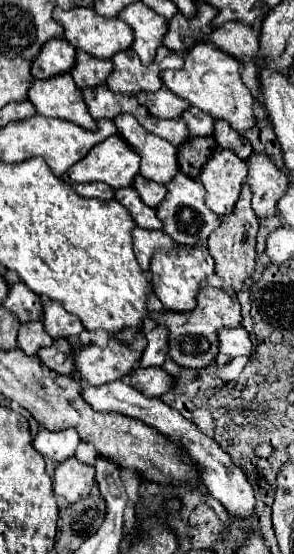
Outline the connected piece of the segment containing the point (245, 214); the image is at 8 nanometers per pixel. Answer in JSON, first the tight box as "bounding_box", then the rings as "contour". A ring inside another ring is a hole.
{"bounding_box":[207,184,259,298],"contour":[[[243,184],[235,212],[229,216],[221,216],[221,226],[207,240],[207,248],[215,260],[215,274],[223,280],[223,290],[227,290],[233,298],[243,288],[243,282],[255,270],[255,258],[257,258],[255,234],[259,228],[259,220],[251,208],[251,198],[253,198],[251,188],[247,184]]]}

